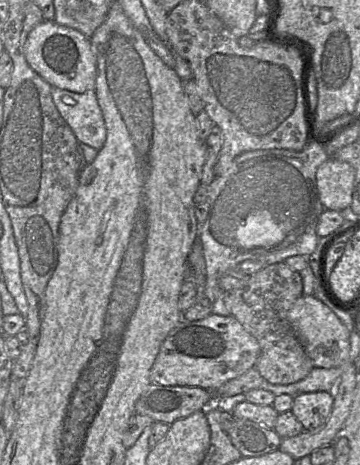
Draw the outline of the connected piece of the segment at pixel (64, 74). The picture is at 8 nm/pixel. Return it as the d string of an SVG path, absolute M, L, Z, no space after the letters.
M42 21L28 34L24 45L25 58L29 66L49 85L84 93L95 89L97 62L90 38L83 33L55 21Z

